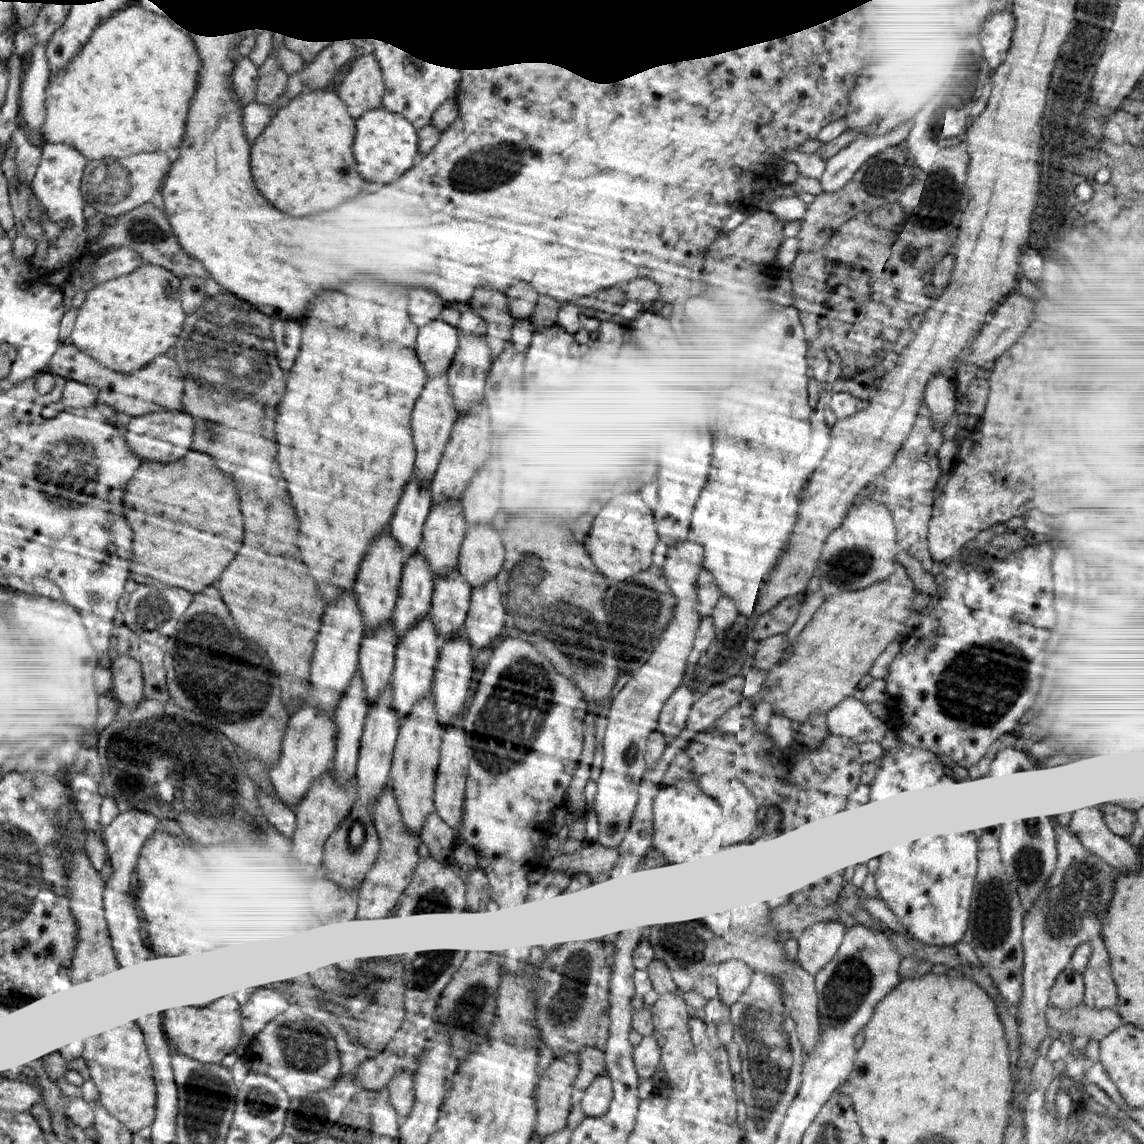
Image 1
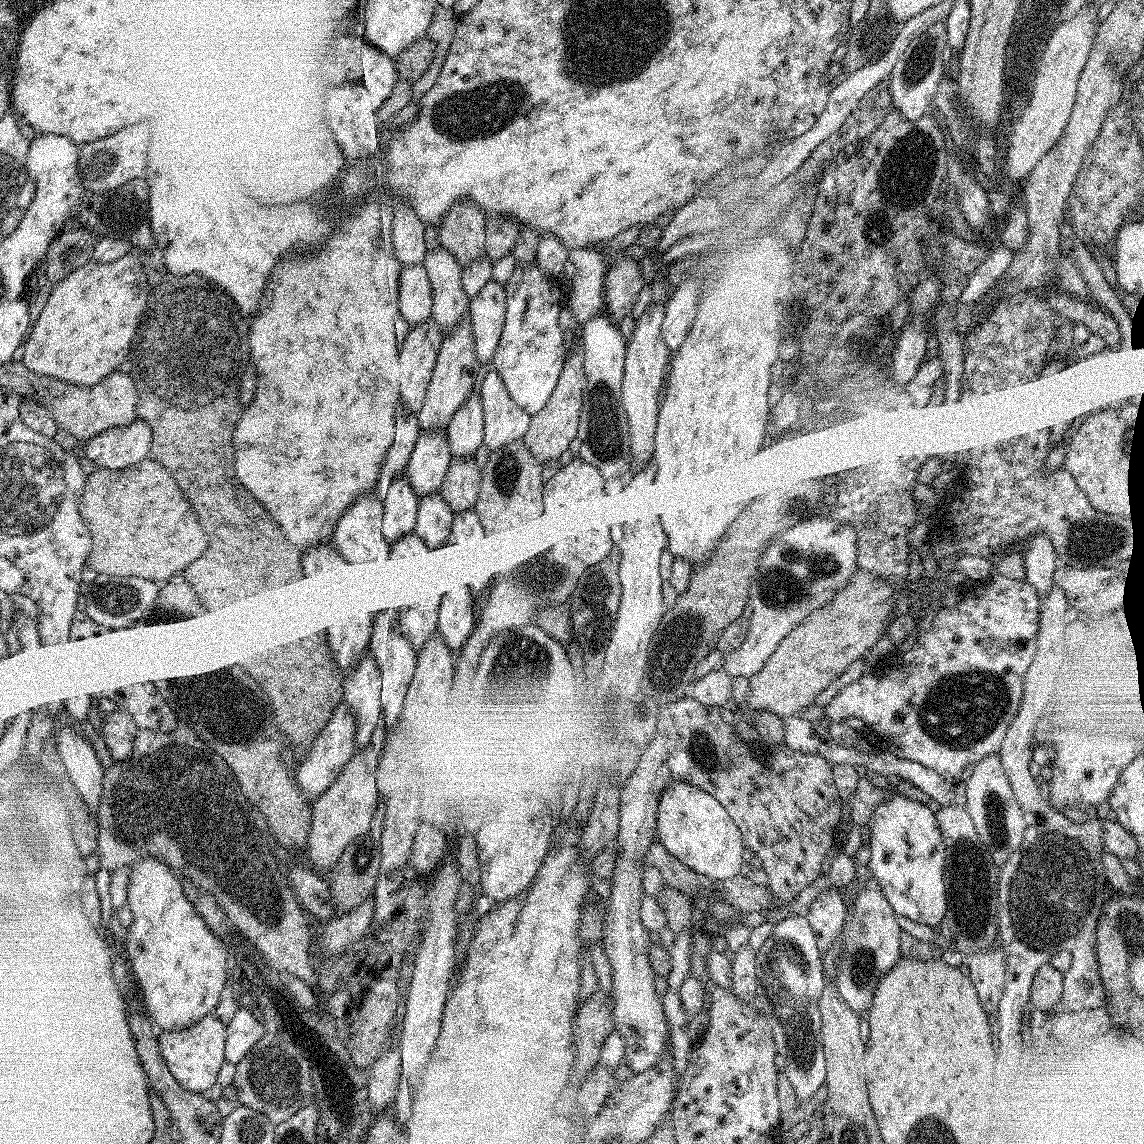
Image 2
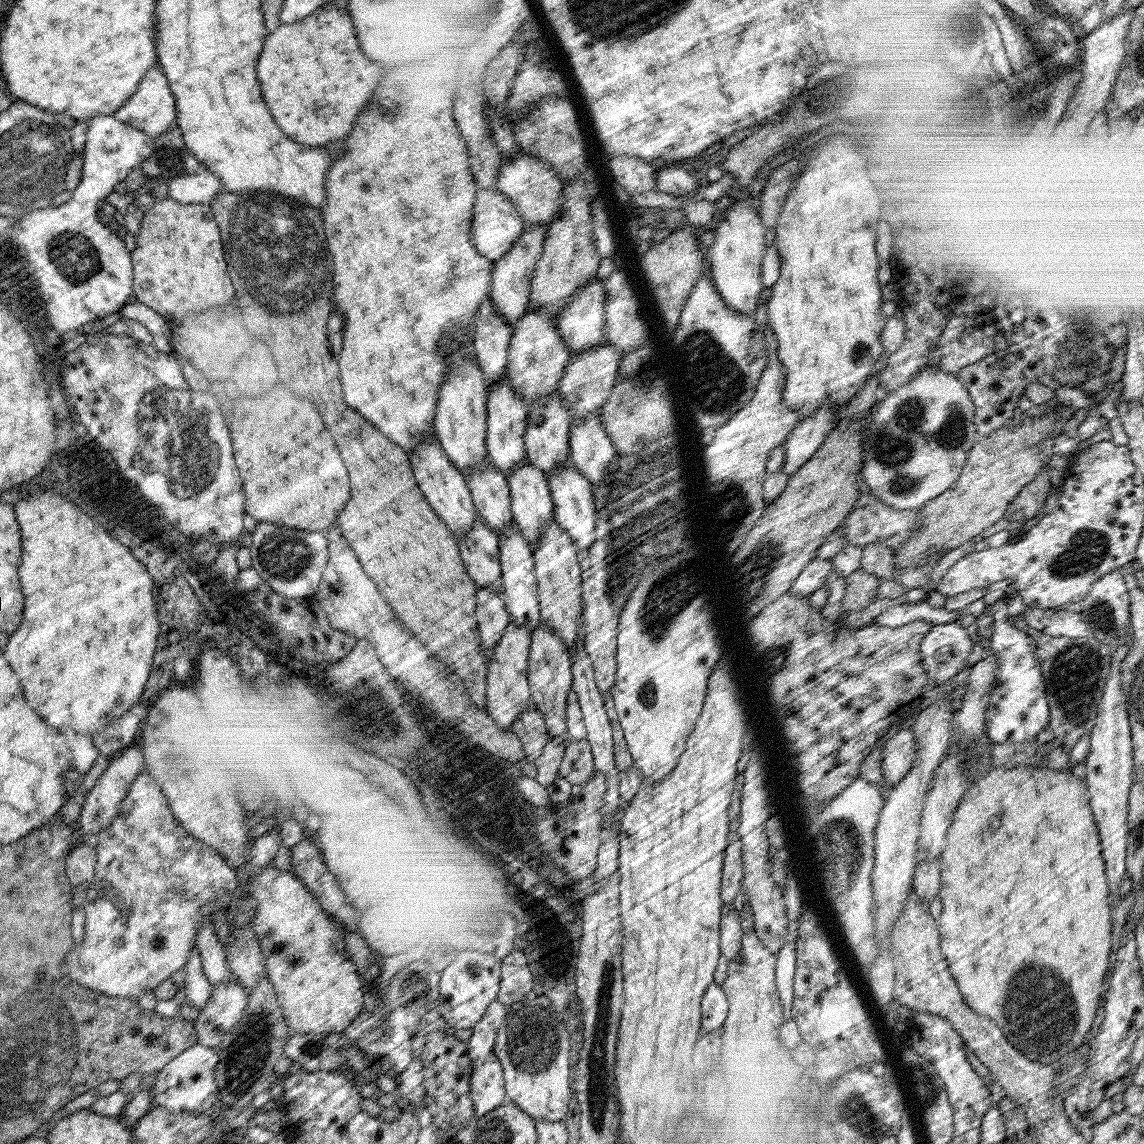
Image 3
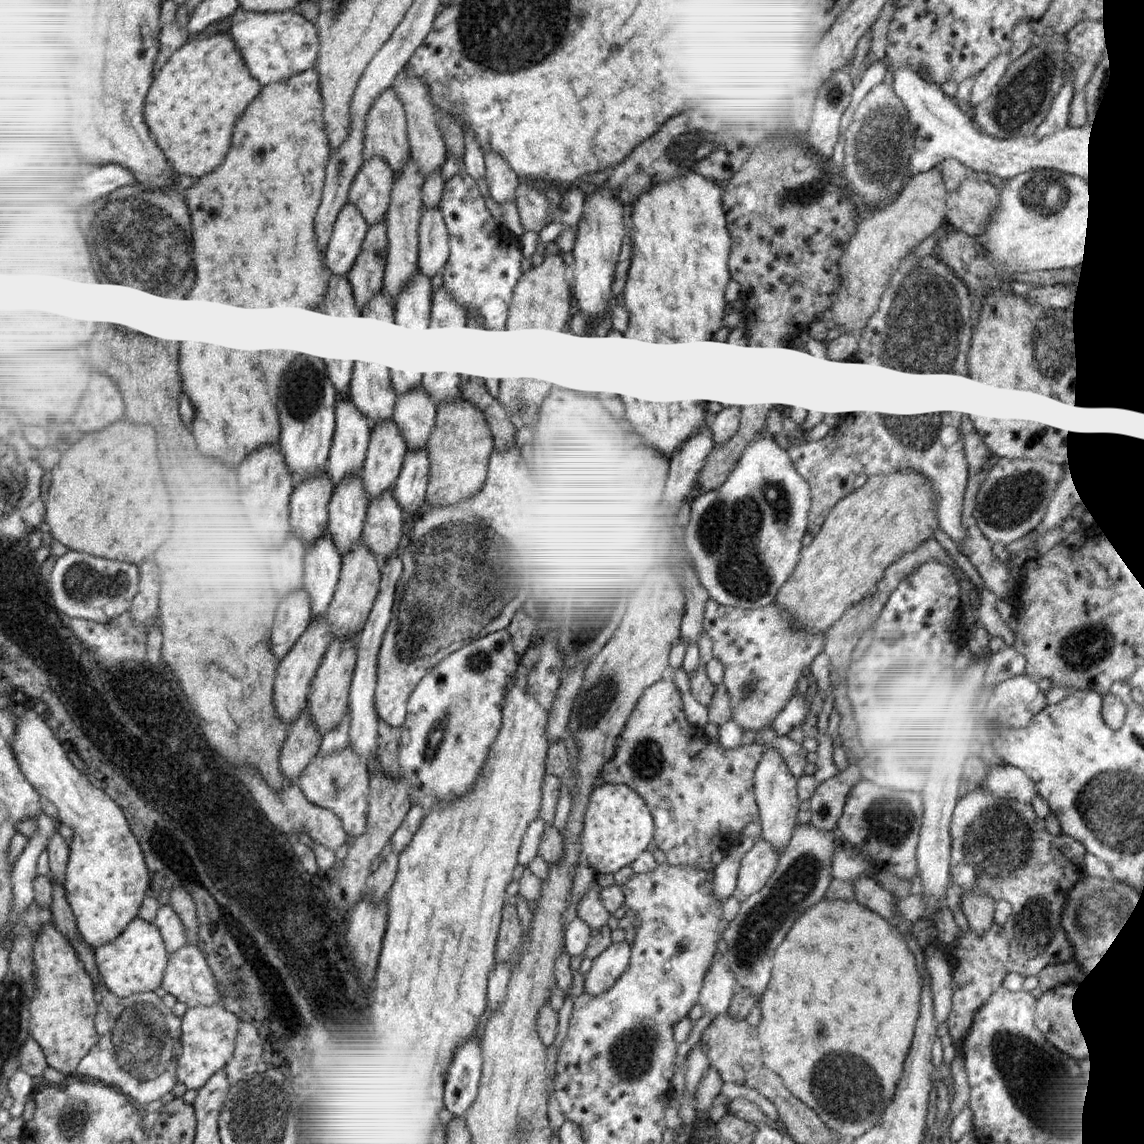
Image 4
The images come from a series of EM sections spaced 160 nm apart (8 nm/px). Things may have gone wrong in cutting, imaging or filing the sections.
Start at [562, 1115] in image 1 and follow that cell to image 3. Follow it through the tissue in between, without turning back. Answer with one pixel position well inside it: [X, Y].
[733, 875]

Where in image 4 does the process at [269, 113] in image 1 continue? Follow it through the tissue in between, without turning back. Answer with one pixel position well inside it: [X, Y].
[222, 5]

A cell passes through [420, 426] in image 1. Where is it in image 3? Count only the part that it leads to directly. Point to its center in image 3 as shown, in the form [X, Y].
[513, 270]

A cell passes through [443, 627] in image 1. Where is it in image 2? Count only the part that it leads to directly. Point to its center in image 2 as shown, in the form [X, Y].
[436, 516]

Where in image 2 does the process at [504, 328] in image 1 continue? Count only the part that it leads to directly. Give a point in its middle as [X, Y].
[463, 230]

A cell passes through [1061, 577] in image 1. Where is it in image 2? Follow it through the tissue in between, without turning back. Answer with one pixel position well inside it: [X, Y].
[1039, 558]

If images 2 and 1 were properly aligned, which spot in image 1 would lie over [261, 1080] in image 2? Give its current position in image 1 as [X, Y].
[276, 1047]

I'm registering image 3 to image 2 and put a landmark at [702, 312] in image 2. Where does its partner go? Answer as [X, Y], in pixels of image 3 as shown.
[800, 239]

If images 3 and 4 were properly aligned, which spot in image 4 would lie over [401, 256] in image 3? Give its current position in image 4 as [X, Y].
[271, 275]

